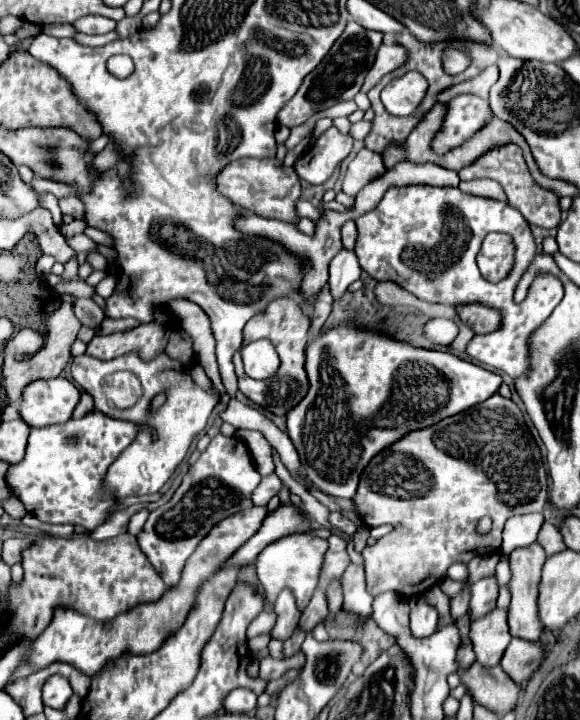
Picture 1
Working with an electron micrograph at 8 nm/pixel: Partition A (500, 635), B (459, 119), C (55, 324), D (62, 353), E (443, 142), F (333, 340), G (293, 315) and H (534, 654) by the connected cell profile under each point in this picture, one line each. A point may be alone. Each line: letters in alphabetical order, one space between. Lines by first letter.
A
B E
C D
F
G
H

